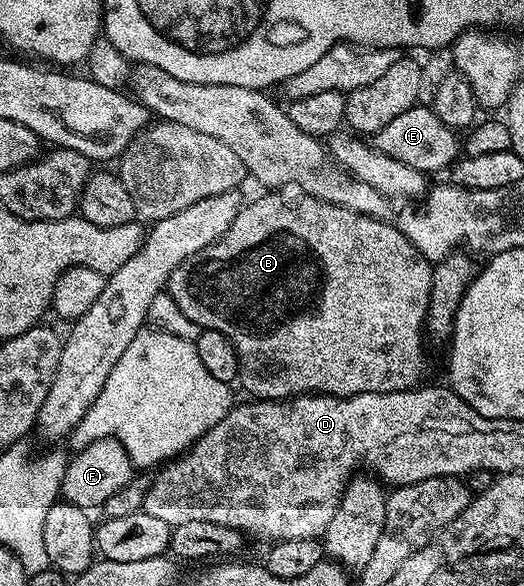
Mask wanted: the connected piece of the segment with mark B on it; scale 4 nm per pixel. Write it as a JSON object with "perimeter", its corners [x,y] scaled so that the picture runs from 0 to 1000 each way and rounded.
{"perimeter":[[[504,329],[498,340],[489,340],[483,346],[468,345],[460,352],[454,370],[447,370],[447,377],[439,384],[439,391],[420,408],[412,408],[393,425],[385,425],[378,432],[370,432],[355,445],[347,445],[347,452],[340,452],[340,459],[328,462],[326,473],[321,476],[317,502],[332,507],[332,514],[340,514],[340,527],[347,527],[347,534],[355,534],[355,541],[363,541],[363,548],[370,548],[391,565],[414,565],[431,575],[439,575],[439,582],[447,589],[447,596],[454,602],[454,623],[458,625],[458,637],[454,642],[454,654],[460,654],[469,666],[475,667],[483,683],[494,684],[500,681],[523,681],[540,684],[555,681],[567,674],[641,674],[651,681],[653,677],[668,677],[683,671],[752,671],[754,667],[775,667],[792,662],[803,652],[802,638],[809,633],[809,585],[813,587],[813,553],[817,549],[817,522],[821,520],[821,483],[824,480],[826,451],[817,444],[805,440],[798,432],[798,425],[788,415],[765,398],[761,387],[754,379],[742,377],[739,372],[719,370],[714,367],[693,367],[679,363],[668,357],[660,357],[653,350],[637,350],[624,346],[613,340],[603,340],[595,333],[578,329],[565,329],[559,340],[548,340],[542,329]]]}

